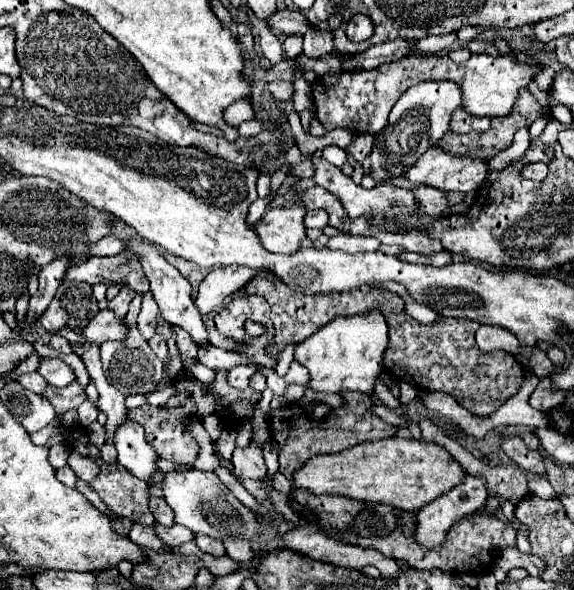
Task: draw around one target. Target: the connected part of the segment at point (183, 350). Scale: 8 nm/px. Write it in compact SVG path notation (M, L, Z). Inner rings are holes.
M171 324L171 330L173 330L173 334L177 336L177 348L179 348L179 356L183 358L183 360L189 360L189 358L193 358L193 364L197 362L197 344L189 338L189 334L185 332L185 330L181 330L179 326L173 326Z

